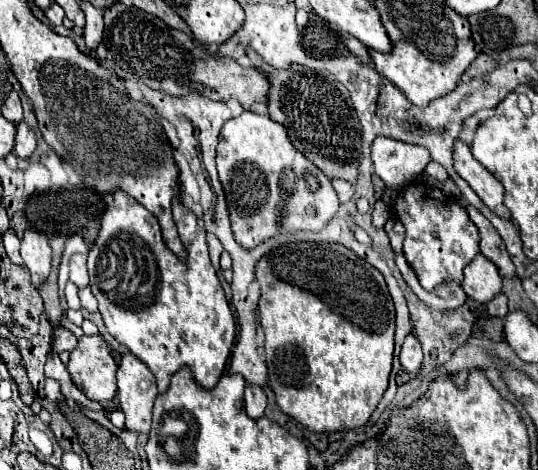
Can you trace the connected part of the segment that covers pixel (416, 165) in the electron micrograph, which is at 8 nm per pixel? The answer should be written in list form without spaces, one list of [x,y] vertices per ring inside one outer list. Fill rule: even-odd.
[[[376,136],[372,142],[374,170],[388,188],[404,188],[414,176],[424,172],[430,160],[430,152],[424,146],[406,144],[386,136]]]

